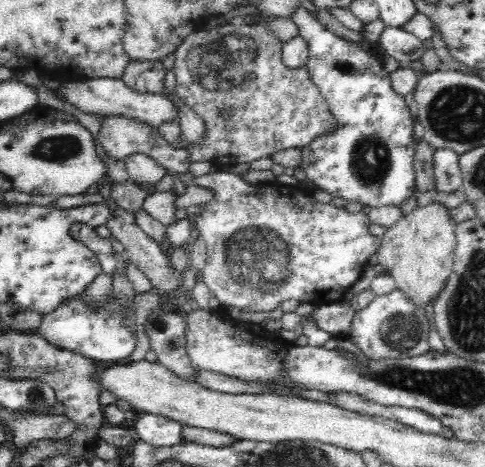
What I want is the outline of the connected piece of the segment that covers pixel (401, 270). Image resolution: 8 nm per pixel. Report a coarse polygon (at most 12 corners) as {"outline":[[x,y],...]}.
{"outline":[[437,203],[384,232],[395,288],[433,306],[453,271],[455,226]]}

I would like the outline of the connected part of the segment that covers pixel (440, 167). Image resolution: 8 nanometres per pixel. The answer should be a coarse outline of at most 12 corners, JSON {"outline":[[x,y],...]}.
{"outline":[[435,149],[433,170],[438,193],[461,188],[460,156]]}

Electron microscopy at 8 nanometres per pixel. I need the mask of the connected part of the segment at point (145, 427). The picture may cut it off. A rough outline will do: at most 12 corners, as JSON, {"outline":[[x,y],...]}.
{"outline":[[144,413],[131,424],[156,448],[183,442],[180,423]]}

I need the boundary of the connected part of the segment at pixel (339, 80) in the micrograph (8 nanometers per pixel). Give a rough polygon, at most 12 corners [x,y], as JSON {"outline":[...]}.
{"outline":[[300,4],[337,126],[301,148],[334,203],[401,207],[416,154],[383,61]]}

